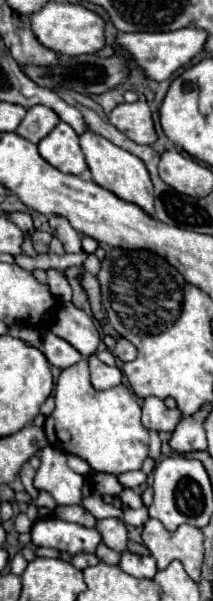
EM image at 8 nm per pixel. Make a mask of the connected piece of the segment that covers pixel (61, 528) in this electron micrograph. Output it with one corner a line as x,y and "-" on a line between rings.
40,517
32,527
32,543
36,547
54,547
58,551
76,555
76,553
94,553
102,541
96,529
88,529
76,523
60,521
56,517

